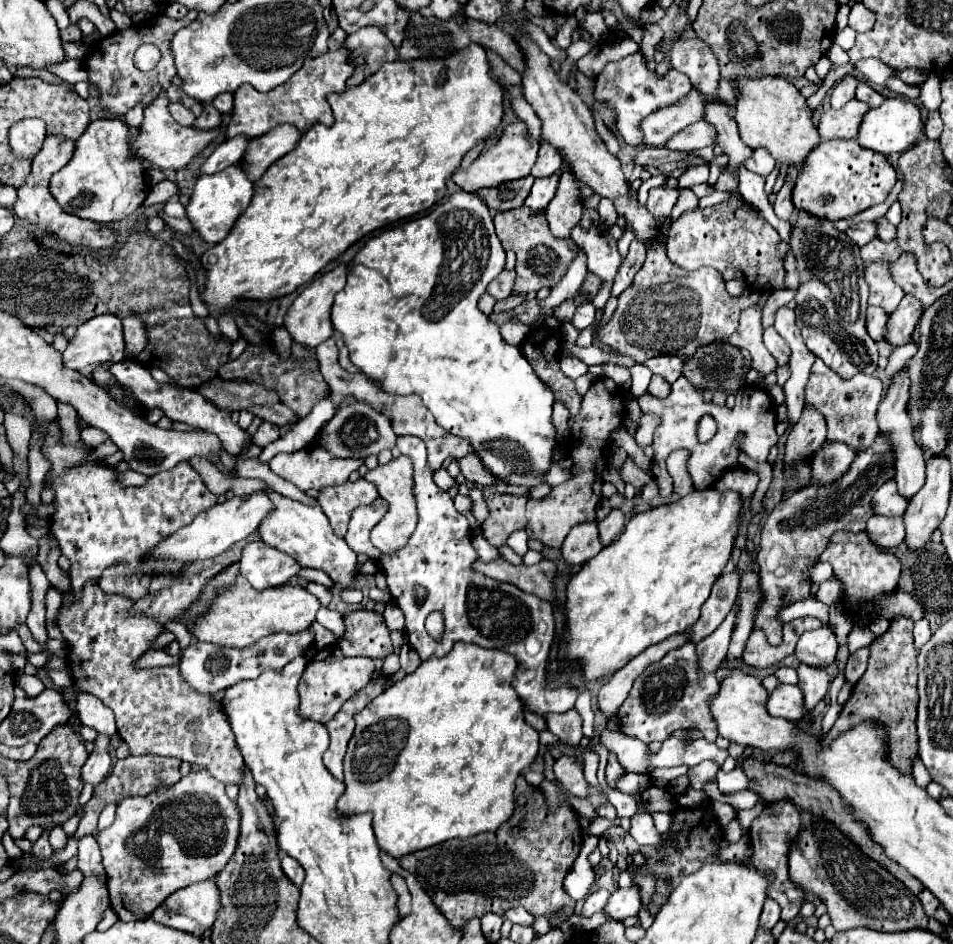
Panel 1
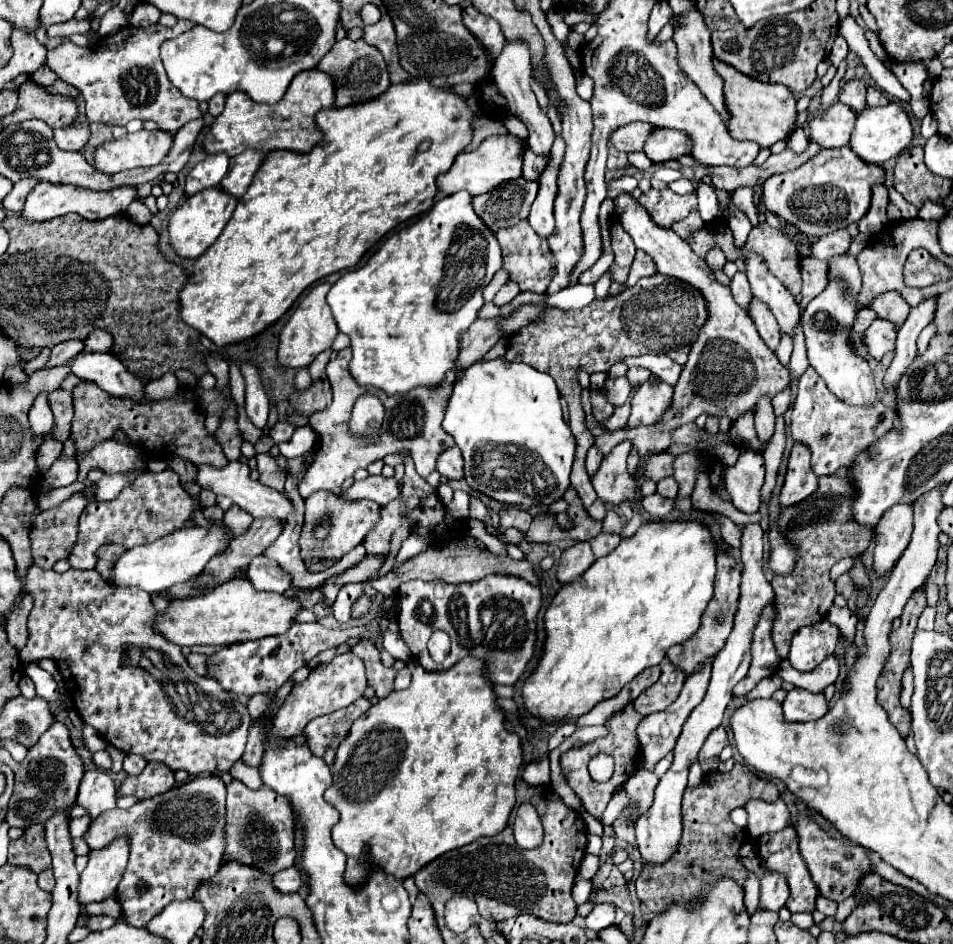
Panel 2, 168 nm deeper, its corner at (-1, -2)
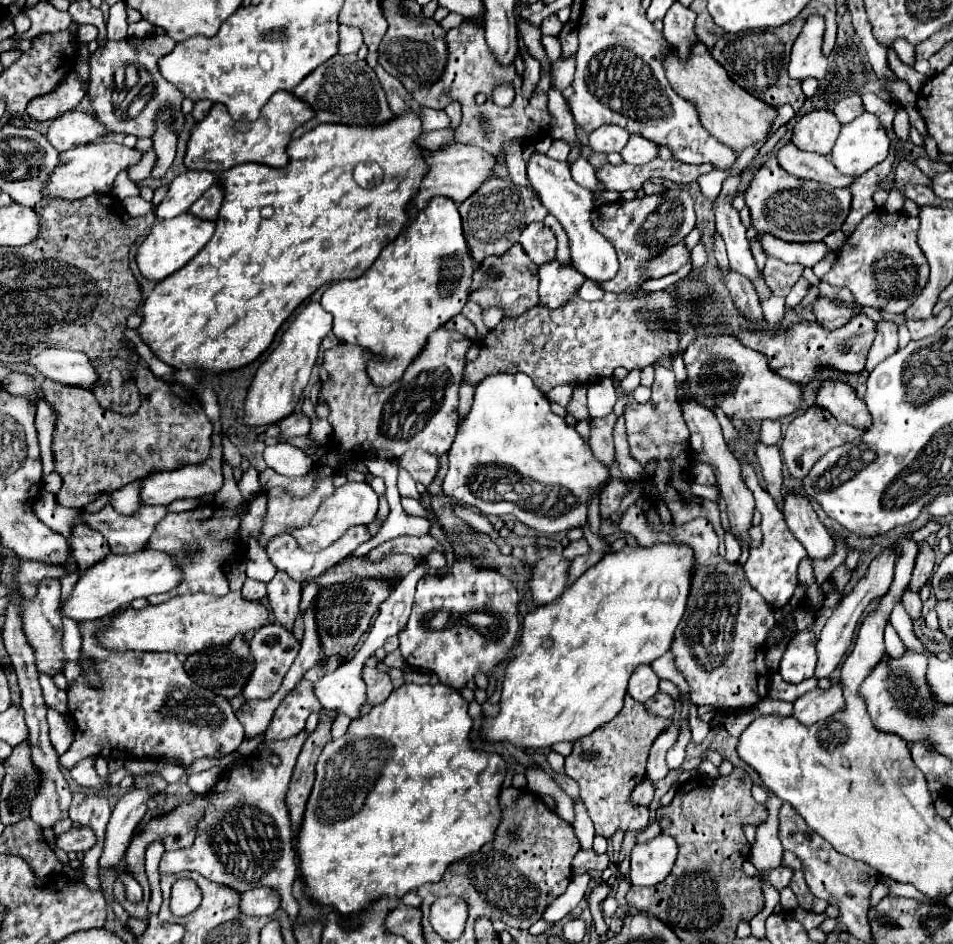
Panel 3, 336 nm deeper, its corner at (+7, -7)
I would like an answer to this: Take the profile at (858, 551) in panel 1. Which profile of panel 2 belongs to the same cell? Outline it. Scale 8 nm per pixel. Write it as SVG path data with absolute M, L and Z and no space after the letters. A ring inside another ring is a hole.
M855 558L855 566L849 570L849 574L857 586L869 586L871 584L867 578L867 570L861 564L861 558Z

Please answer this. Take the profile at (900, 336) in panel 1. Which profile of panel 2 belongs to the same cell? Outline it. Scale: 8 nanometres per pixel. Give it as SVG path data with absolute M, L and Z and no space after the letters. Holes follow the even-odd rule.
M877 318L863 334L863 340L869 348L869 356L875 360L881 360L881 356L895 348L895 326L887 320Z

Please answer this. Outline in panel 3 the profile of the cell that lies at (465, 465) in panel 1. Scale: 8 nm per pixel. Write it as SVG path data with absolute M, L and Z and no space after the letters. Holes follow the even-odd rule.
M407 451L403 459L399 459L399 465L411 473L411 477L425 487L431 485L431 481L439 473L439 457L425 453L425 451Z

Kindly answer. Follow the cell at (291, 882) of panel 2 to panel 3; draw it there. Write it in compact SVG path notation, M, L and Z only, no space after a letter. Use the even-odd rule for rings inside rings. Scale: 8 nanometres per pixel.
M255 887L243 893L241 911L251 917L273 915L279 909L279 891L271 887Z

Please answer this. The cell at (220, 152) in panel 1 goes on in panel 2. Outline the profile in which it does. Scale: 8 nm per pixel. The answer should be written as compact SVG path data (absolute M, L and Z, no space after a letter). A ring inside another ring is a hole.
M209 154L209 156L205 156L205 160L199 162L189 172L189 176L185 180L183 196L189 198L189 196L199 194L207 188L219 186L219 182L227 174L227 166L229 166L229 156L227 154Z

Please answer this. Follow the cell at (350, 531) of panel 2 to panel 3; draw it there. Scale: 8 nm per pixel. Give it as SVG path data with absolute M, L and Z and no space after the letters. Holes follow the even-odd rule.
M353 525L353 527L349 527L347 531L345 531L345 535L341 537L341 539L337 539L333 545L329 545L325 551L319 551L319 553L305 553L299 545L297 545L297 541L295 541L295 537L291 537L291 535L277 535L277 537L273 537L269 543L267 543L267 555L269 555L269 559L273 561L273 565L277 567L277 569L281 569L281 571L285 571L287 575L291 575L291 579L295 579L297 583L305 583L305 581L309 581L309 579L313 579L313 577L319 577L321 573L325 573L327 569L331 569L339 559L343 559L343 557L347 557L353 549L357 549L361 543L365 543L365 541L369 541L371 539L371 533L369 533L369 529L367 529L367 525Z

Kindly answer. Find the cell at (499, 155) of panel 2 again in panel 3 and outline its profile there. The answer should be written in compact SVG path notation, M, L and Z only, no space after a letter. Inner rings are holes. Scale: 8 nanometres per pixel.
M451 143L445 151L423 151L425 159L427 159L427 165L429 165L429 173L423 177L423 183L421 183L421 189L419 193L415 195L413 199L413 205L423 209L427 207L427 203L433 199L433 197L449 197L453 199L457 205L463 203L463 199L467 199L469 195L473 195L487 179L493 177L493 167L495 167L495 157L485 153L483 149L479 147L473 147L473 145L463 145L463 143Z

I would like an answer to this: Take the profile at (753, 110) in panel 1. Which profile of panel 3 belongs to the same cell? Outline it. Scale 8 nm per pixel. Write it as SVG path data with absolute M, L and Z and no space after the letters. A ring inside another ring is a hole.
M697 43L693 47L691 57L687 61L679 61L669 49L665 59L665 73L671 87L699 107L699 119L703 127L707 127L707 131L719 143L739 153L745 147L751 147L753 143L767 139L767 133L771 131L771 125L775 121L777 107L763 103L761 99L749 95L745 89L735 85L727 71L711 57L707 47L703 47L703 43Z

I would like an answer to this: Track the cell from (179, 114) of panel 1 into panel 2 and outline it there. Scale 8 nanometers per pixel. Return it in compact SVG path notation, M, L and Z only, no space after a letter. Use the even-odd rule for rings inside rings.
M179 20L173 28L159 24L147 28L125 26L115 36L101 38L93 48L75 46L69 38L47 52L47 66L65 82L79 88L87 102L89 122L103 122L111 126L125 126L129 120L153 120L159 130L177 134L181 126L201 118L201 110L195 100L185 98L167 78L159 58L159 48L165 40L171 40L195 24Z

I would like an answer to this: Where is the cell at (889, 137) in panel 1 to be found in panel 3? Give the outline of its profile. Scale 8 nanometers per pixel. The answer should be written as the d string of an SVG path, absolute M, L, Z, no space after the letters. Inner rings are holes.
M865 111L859 117L855 117L851 123L841 127L839 139L837 139L837 143L831 151L831 161L843 175L859 177L859 175L863 175L865 171L869 171L871 167L875 167L877 163L881 163L887 157L889 145L891 145L891 139L889 139L885 127L879 123L879 119L875 115Z

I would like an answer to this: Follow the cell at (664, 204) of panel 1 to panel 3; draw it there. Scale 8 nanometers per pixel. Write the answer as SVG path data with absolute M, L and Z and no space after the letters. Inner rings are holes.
M669 189L663 195L645 195L643 199L633 201L615 201L605 203L593 209L593 227L617 249L619 255L619 271L613 279L599 283L603 291L615 293L635 293L637 285L643 283L643 275L639 275L639 263L643 259L651 259L651 255L659 255L663 247L679 243L683 237L691 233L695 227L695 211L693 199L685 189Z

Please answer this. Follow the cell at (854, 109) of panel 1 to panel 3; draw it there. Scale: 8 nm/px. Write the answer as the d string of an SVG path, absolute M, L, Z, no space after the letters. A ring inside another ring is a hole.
M811 111L803 115L793 127L793 143L803 151L815 151L827 155L839 135L841 123L831 111Z

